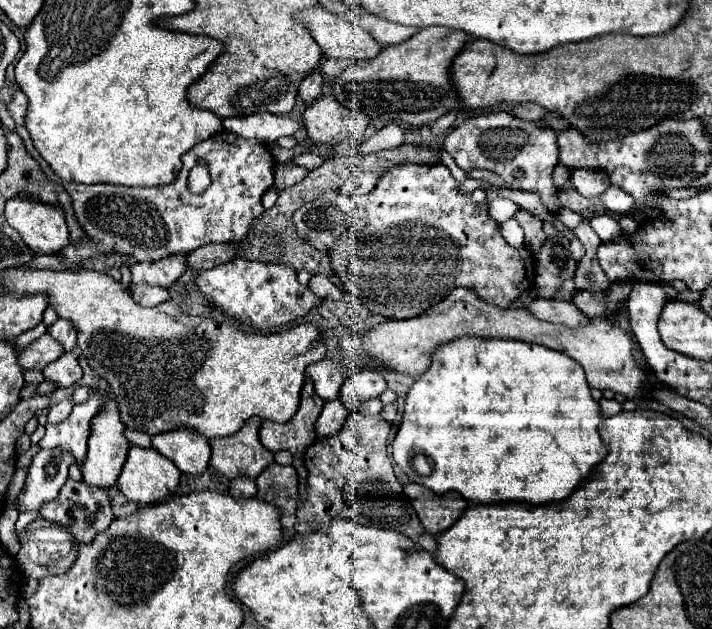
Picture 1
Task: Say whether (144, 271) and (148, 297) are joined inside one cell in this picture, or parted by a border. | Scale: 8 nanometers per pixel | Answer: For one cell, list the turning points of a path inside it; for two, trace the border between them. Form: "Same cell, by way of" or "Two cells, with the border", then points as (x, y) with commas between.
Two cells, with the border (132, 286), (145, 283), (155, 286), (162, 286), (163, 288), (168, 289)

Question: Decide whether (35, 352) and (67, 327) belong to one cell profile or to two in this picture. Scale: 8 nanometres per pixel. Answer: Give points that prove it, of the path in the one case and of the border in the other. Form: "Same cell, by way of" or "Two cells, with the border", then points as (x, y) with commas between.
Two cells, with the border (47, 332), (55, 340), (58, 340), (58, 343), (62, 344), (62, 347), (64, 347), (64, 352)

